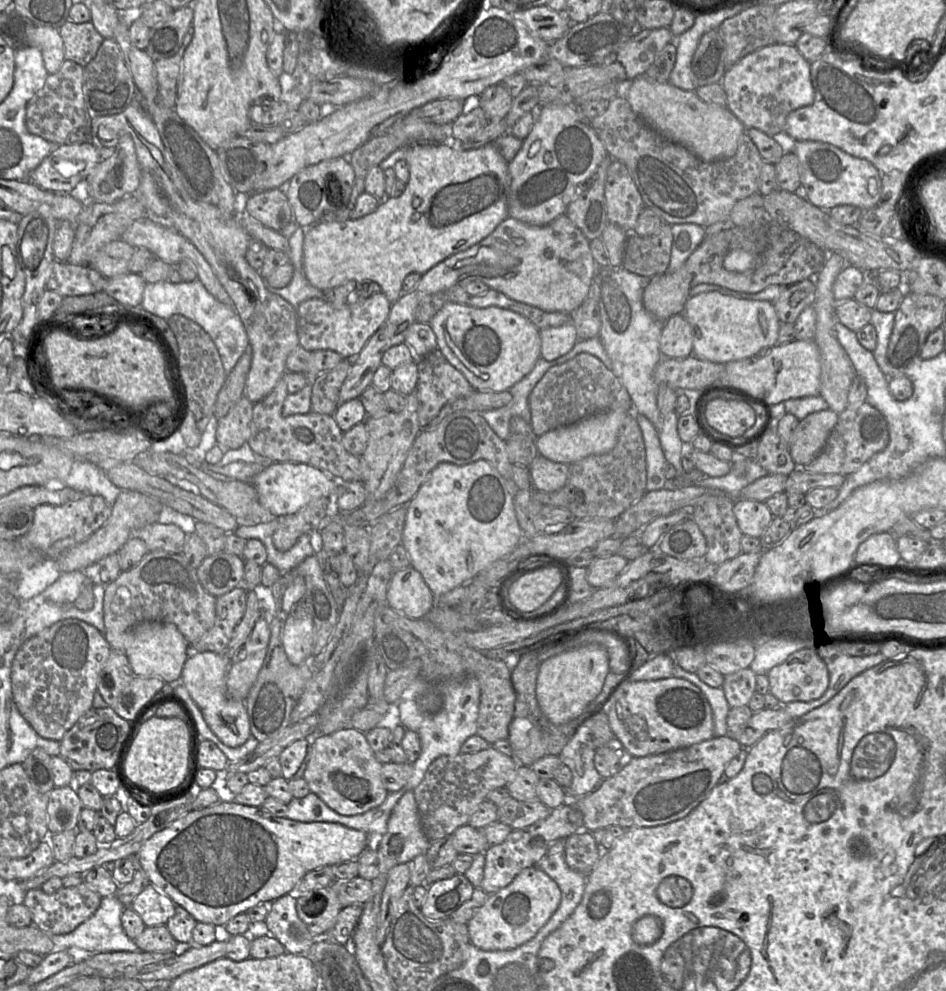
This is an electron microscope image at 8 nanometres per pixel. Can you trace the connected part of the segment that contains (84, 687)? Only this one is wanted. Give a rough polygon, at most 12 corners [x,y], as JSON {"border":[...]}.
{"border":[[58,621],[12,662],[19,712],[60,742],[92,708],[110,652]]}

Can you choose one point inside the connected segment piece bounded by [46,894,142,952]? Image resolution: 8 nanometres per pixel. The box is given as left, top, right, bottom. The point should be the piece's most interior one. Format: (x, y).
(103, 932)

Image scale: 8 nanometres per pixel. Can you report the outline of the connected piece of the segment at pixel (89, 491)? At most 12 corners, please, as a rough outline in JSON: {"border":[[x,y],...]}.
{"border":[[74,459],[64,481],[112,508],[121,492],[98,465]]}

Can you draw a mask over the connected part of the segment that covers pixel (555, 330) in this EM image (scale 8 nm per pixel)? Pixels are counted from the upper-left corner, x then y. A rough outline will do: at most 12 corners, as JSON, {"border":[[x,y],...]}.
{"border":[[572,323],[542,329],[541,357],[553,361],[579,340]]}

